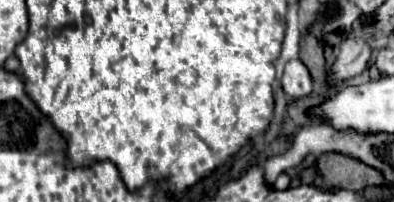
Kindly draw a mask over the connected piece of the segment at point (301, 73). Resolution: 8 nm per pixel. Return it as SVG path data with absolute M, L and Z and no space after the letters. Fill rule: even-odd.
M299 58L289 60L289 62L285 64L281 84L283 84L283 90L285 90L291 98L307 96L307 94L313 92L311 74L309 74L309 70L305 68L305 64L303 64Z

